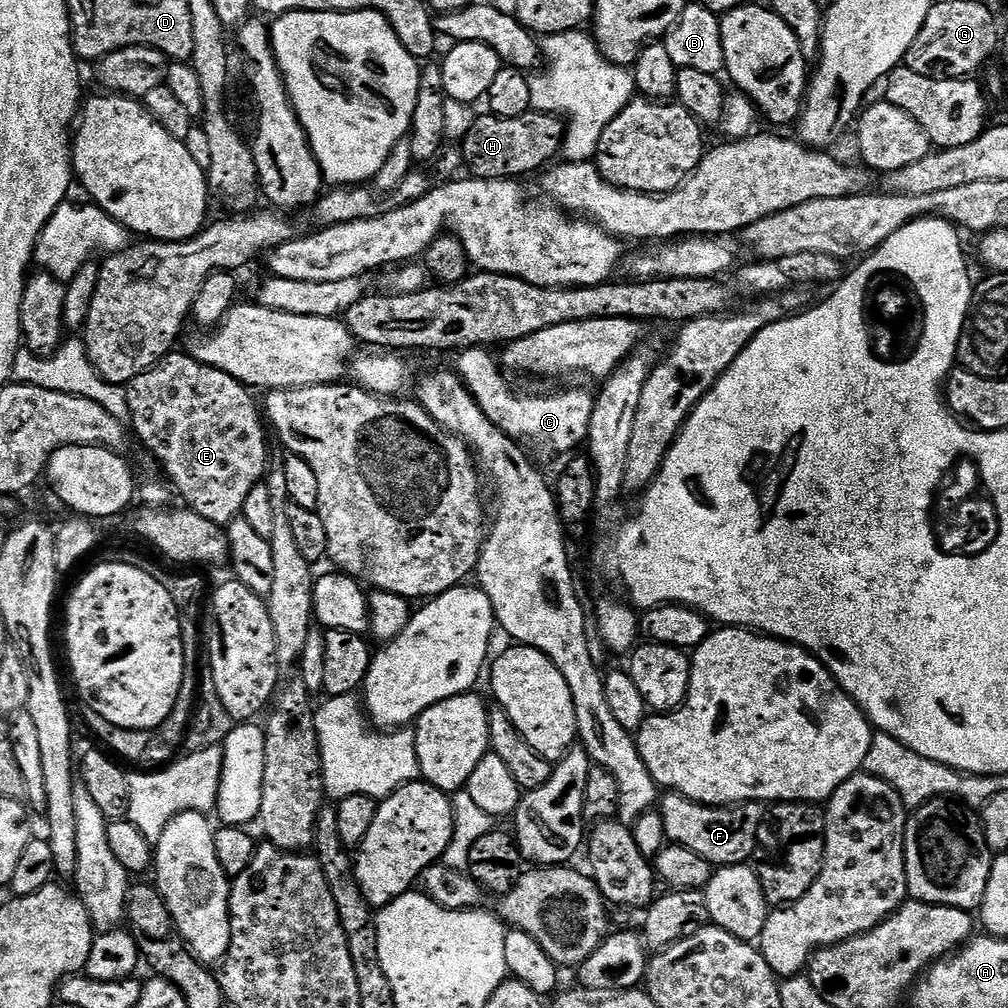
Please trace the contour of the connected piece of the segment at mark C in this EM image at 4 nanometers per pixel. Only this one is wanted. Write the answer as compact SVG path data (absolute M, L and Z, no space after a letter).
M484 346L463 349L458 356L458 375L490 422L517 441L525 445L533 444L540 452L571 453L576 450L571 448L579 444L581 447L587 441L594 399L591 391L588 393L584 388L568 388L565 392L552 392L549 396L519 396L504 381L505 373L498 367L497 357L495 360L488 352L491 351Z

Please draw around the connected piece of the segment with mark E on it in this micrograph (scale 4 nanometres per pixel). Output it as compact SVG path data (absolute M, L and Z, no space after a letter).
M180 350L173 351L164 357L159 364L148 371L138 374L138 378L131 381L126 386L128 396L128 406L130 414L130 426L134 428L134 432L138 439L145 444L147 455L151 456L157 465L159 463L164 467L167 483L174 489L175 495L181 496L183 503L188 511L198 514L202 518L206 518L206 522L214 522L221 526L227 526L237 516L241 515L246 502L246 494L250 494L250 490L254 490L254 486L261 483L265 479L266 473L270 467L268 461L268 436L266 431L266 422L262 417L261 409L258 407L258 400L255 400L253 393L249 391L240 381L230 378L230 374L226 374L217 368L211 368L199 362L191 356L191 354L180 353Z

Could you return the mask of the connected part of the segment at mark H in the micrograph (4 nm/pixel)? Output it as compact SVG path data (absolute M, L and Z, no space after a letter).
M529 110L527 114L518 118L501 118L491 114L480 114L477 115L474 126L470 126L470 130L463 138L462 164L465 169L469 168L472 171L469 173L478 180L510 180L528 176L531 172L539 173L541 169L551 165L561 155L565 135L565 121L561 117L552 116L549 112Z

